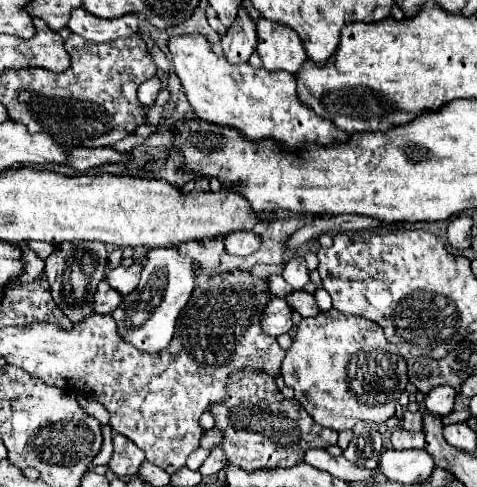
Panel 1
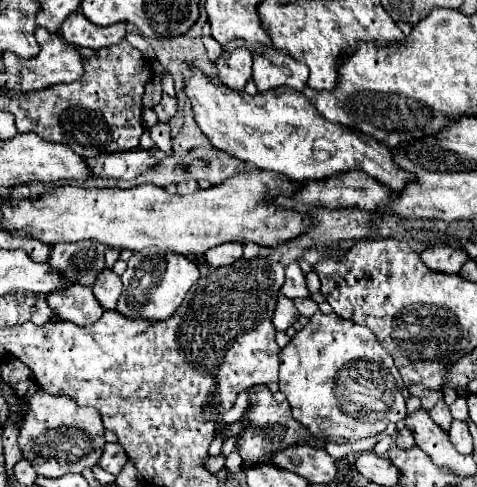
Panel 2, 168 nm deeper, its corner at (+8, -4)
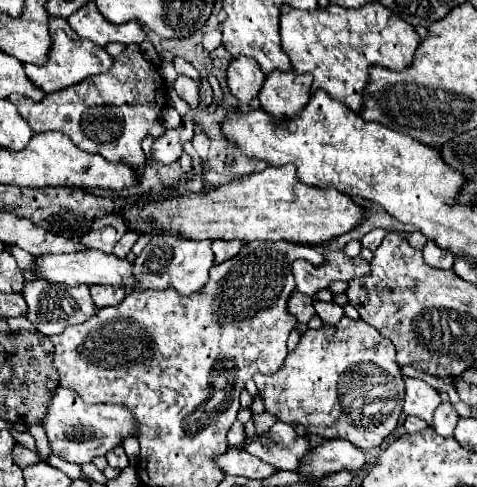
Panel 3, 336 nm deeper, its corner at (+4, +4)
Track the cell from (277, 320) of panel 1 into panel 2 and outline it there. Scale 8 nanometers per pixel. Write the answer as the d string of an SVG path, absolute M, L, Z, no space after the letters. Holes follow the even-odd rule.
M280 296L278 304L276 304L276 312L274 312L274 326L276 330L288 330L296 320L300 318L296 306L292 300L288 300L286 296Z

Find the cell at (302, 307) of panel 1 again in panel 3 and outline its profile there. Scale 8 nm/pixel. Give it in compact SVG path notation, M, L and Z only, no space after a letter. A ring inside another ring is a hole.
M314 300L312 302L314 304L314 308L316 308L316 314L322 318L322 322L326 322L326 324L330 324L330 322L338 322L342 316L344 316L344 312L342 312L342 308L336 304L336 302L324 302L324 300Z

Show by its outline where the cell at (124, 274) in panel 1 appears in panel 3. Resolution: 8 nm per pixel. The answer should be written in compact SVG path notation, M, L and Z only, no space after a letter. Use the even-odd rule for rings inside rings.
M96 286L90 290L92 300L96 304L96 308L104 308L104 306L116 306L124 300L126 296L126 288L112 288L112 286Z

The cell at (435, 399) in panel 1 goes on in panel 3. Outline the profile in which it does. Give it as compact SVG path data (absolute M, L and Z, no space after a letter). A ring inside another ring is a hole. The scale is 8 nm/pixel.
M442 402L436 412L434 412L434 428L440 436L448 438L452 436L454 428L456 428L456 422L458 422L458 412L454 410L454 406L450 402Z

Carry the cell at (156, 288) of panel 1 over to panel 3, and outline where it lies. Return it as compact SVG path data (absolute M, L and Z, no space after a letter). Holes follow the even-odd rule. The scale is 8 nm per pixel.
M176 234L154 236L132 264L136 284L140 284L138 290L144 292L144 290L174 288L176 292L180 292L180 296L198 292L208 282L208 270L214 264L214 254L212 254L210 244L212 240L194 242L194 240L184 240Z

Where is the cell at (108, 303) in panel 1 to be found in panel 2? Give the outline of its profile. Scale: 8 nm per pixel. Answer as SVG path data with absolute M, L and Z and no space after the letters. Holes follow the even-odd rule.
M72 286L68 290L50 292L46 300L52 312L60 316L60 322L72 322L76 326L94 324L104 314L98 300L92 296L92 290L86 286Z

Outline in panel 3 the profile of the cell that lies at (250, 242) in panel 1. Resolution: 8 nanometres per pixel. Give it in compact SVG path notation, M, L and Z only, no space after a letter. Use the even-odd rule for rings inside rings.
M216 240L212 242L212 250L214 250L214 258L216 258L216 264L236 256L242 248L242 242L240 240Z

